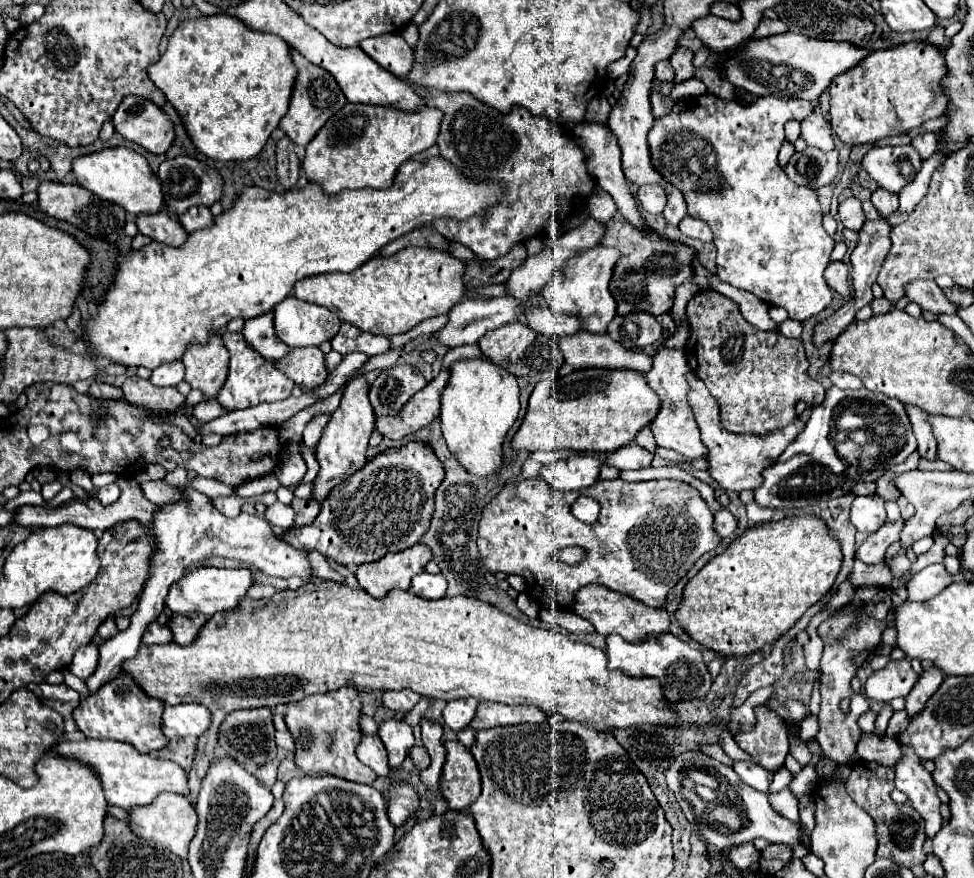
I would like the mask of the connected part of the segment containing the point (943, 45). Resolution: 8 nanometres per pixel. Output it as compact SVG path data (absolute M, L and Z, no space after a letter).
M943 26L933 28L933 30L931 30L931 34L929 34L929 38L927 38L927 42L929 42L929 44L933 44L935 48L939 48L941 52L945 52L945 50L947 50L947 46L949 46L949 42L945 42Z

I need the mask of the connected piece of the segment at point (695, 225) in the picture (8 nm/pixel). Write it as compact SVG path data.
M687 216L681 224L679 224L679 230L689 236L689 238L697 238L697 240L703 240L703 242L711 242L713 240L713 234L709 230L709 226L697 218L691 218Z

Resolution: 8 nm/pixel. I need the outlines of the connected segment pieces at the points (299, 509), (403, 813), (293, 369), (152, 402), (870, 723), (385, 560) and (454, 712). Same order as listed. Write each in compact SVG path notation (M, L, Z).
M293 498L291 508L295 510L295 526L305 526L305 524L311 524L317 518L321 504L315 502L315 500Z
M405 782L395 784L389 790L387 808L389 808L389 818L391 818L393 826L401 826L419 808L419 794L413 790L413 786L409 786Z
M291 348L285 358L275 362L275 368L281 370L289 380L293 380L299 388L317 388L325 382L325 354L317 348Z
M135 374L129 376L121 388L127 402L153 414L173 412L185 402L185 396L181 396L177 388L157 388L149 380L141 380Z
M867 712L867 714L863 714L861 718L859 718L859 728L865 732L865 734L873 734L873 730L875 730L875 712Z
M425 544L411 546L409 550L387 554L377 562L361 564L355 570L359 586L369 592L373 598L383 598L389 590L411 588L411 578L425 570L425 564L431 560L431 550Z
M461 698L461 700L447 702L447 706L443 708L443 720L445 720L445 724L453 732L469 728L469 724L471 724L471 720L475 716L477 704L479 704L479 700L475 700L475 698Z

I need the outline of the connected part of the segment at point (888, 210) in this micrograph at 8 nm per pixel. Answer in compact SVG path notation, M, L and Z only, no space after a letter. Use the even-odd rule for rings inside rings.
M877 188L877 190L873 192L873 196L871 196L871 202L873 202L873 206L879 210L881 216L889 216L889 214L893 214L893 212L897 210L897 206L899 206L899 196L893 194L893 192L887 192L887 190Z

